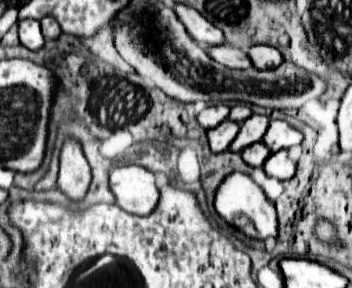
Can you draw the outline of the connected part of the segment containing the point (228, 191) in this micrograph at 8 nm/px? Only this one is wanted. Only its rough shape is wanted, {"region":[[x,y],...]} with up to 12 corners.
{"region":[[229,174],[215,210],[247,236],[279,236],[275,206],[249,174]]}

